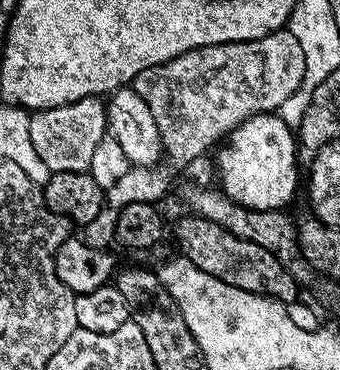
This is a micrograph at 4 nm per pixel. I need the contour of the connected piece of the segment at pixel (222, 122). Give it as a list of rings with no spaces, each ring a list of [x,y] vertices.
[[[282,30],[258,40],[212,44],[184,52],[167,62],[143,70],[133,79],[131,86],[139,98],[147,102],[155,117],[164,159],[169,159],[177,168],[185,168],[192,160],[199,159],[209,147],[212,149],[218,142],[224,141],[244,120],[260,116],[262,112],[276,113],[280,105],[301,88],[304,66],[303,49],[298,39],[288,30]]]

